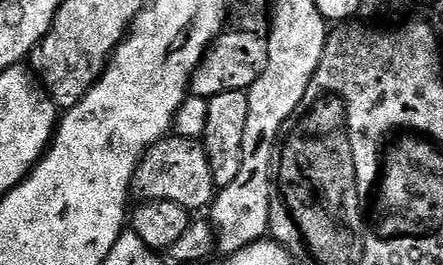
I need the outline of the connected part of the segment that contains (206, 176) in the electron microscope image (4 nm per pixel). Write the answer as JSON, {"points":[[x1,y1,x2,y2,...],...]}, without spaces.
{"points":[[175,134,165,136,144,153,132,179,132,192,140,195,141,201,174,202,189,210,207,209,217,191,203,143]]}

